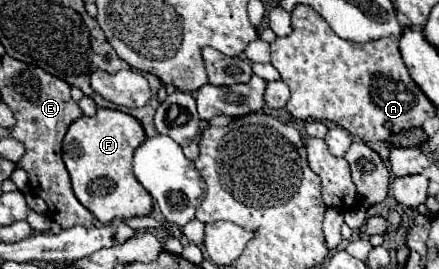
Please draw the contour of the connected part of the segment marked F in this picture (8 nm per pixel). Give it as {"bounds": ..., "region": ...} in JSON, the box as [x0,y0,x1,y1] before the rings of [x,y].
{"bounds":[63,108,153,224],"region":[[[99,108],[95,116],[81,116],[69,126],[63,140],[63,162],[77,200],[91,210],[99,222],[107,224],[117,218],[125,220],[151,214],[153,198],[131,170],[133,152],[143,140],[145,132],[139,120],[113,108]]]}

